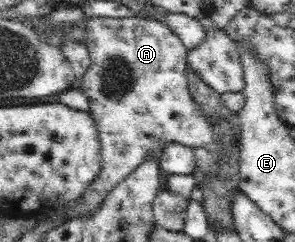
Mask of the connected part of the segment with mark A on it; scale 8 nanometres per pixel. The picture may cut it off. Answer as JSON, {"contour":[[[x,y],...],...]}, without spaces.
{"contour":[[[95,16],[94,18],[88,18],[82,25],[83,27],[83,41],[87,45],[90,54],[90,67],[87,68],[80,83],[77,86],[86,93],[89,105],[89,114],[94,118],[98,133],[99,142],[101,143],[101,172],[97,175],[97,178],[84,190],[84,193],[79,199],[76,199],[71,203],[72,209],[70,209],[70,219],[74,217],[82,217],[87,213],[94,211],[101,201],[113,191],[114,187],[118,185],[126,176],[133,173],[138,169],[140,165],[144,165],[148,159],[156,158],[158,151],[161,151],[168,142],[181,143],[187,147],[192,147],[196,150],[210,151],[216,158],[224,158],[225,154],[233,149],[233,145],[236,145],[236,141],[240,140],[240,119],[238,112],[227,111],[221,118],[212,118],[212,116],[205,115],[204,110],[193,98],[193,95],[189,92],[189,85],[186,77],[186,65],[187,65],[187,47],[182,43],[182,40],[178,35],[174,34],[174,31],[167,29],[162,25],[162,22],[155,20],[154,18],[145,17],[112,17],[112,16]]]}

